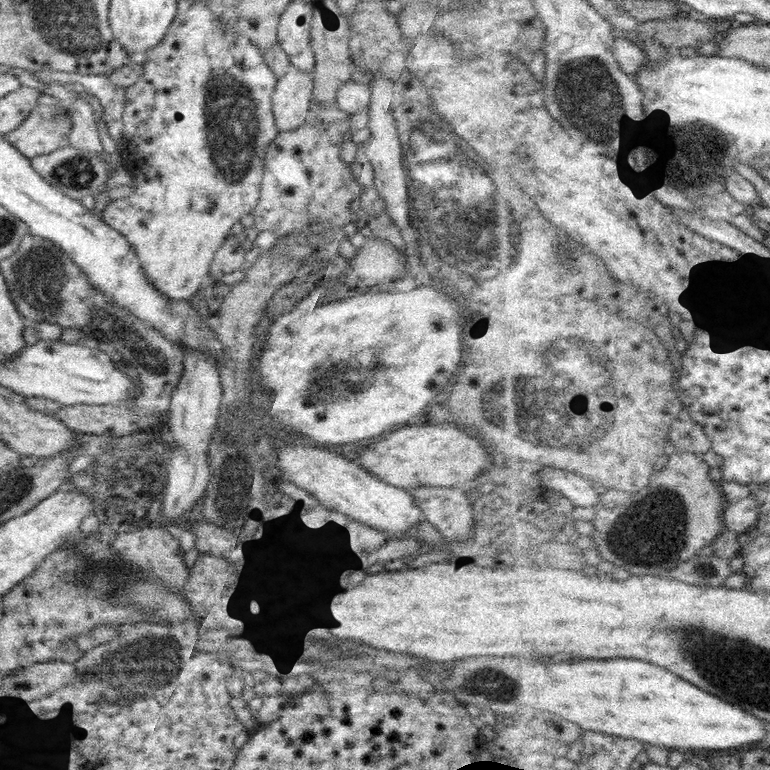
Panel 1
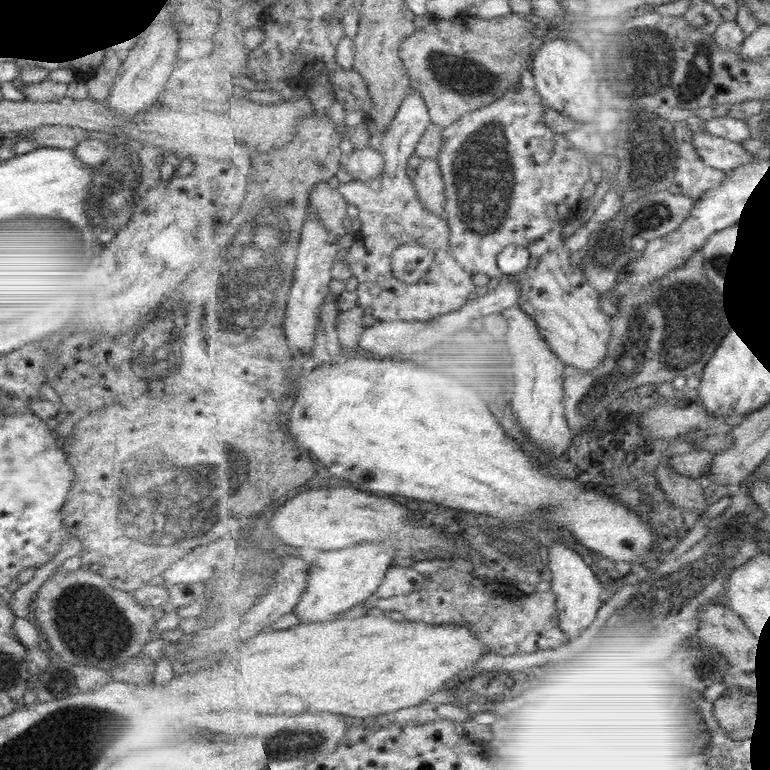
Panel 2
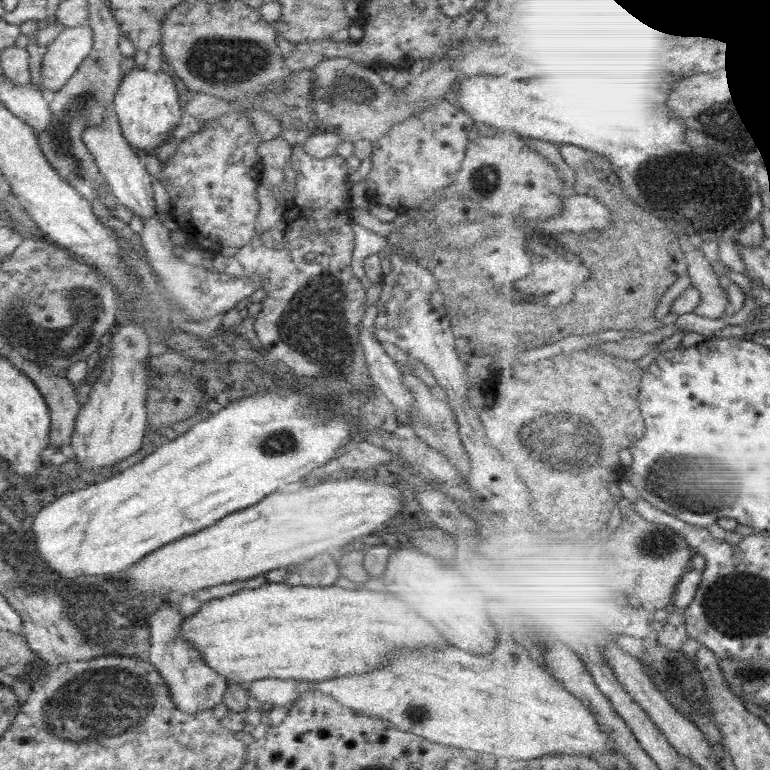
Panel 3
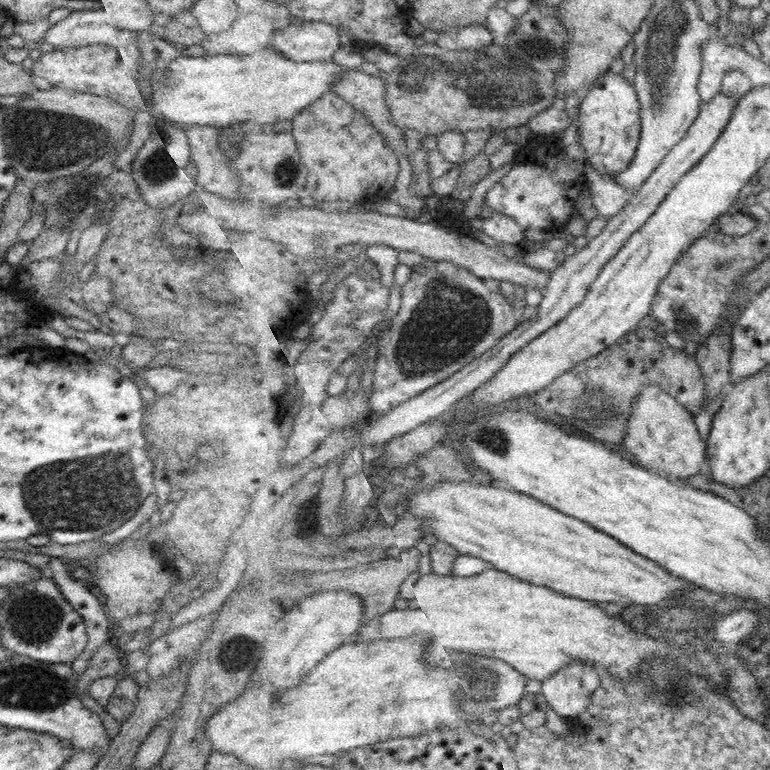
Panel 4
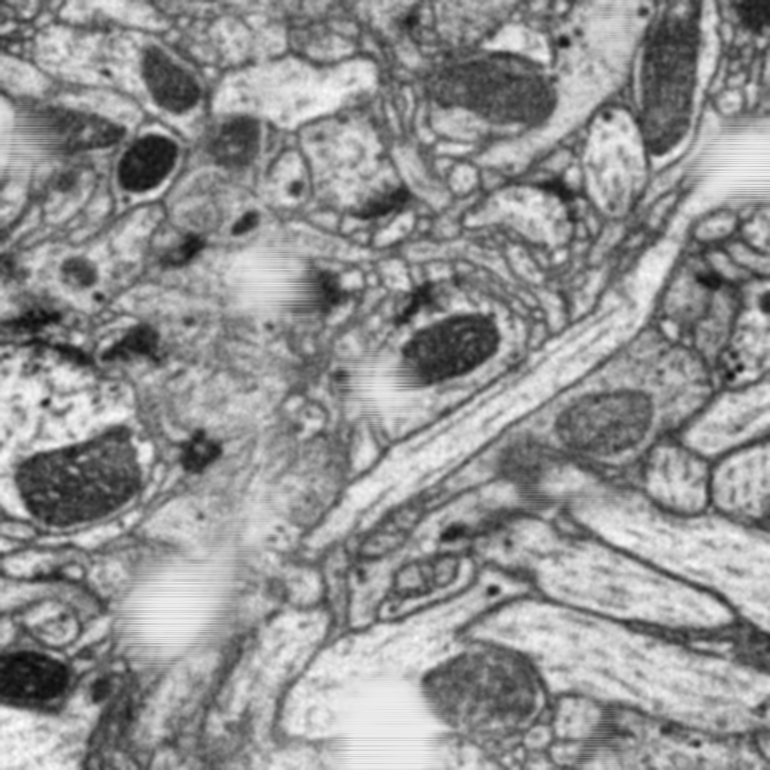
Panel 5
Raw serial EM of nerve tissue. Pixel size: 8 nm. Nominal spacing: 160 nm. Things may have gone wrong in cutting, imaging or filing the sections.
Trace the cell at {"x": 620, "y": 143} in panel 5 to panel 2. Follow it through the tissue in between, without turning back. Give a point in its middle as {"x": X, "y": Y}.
{"x": 564, "y": 75}

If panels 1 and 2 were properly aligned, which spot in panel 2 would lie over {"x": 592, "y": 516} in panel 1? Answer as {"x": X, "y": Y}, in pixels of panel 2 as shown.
{"x": 153, "y": 610}

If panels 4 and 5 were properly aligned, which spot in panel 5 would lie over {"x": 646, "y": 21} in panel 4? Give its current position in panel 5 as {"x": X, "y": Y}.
{"x": 652, "y": 32}

